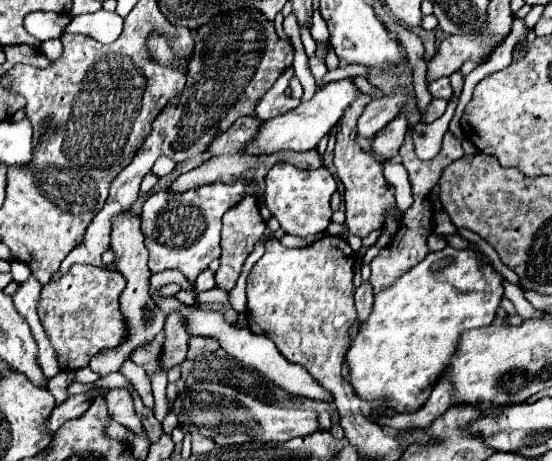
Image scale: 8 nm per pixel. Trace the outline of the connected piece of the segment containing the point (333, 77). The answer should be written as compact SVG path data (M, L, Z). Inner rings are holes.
M354 64L354 65L347 65L341 68L339 67L332 71L328 70L320 86L323 87L325 84L329 82L349 78L355 75L361 75L367 77L367 74L368 74L368 69L363 65Z

